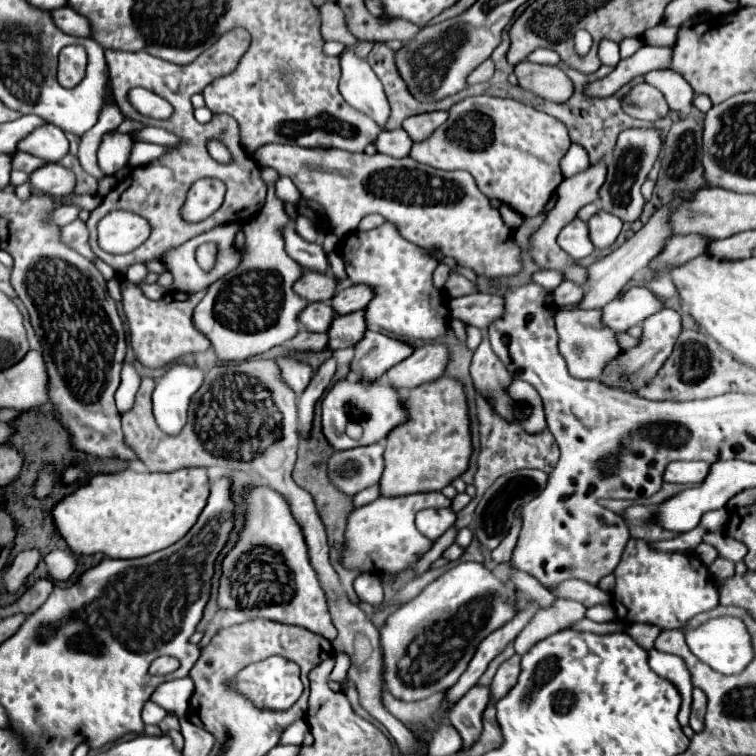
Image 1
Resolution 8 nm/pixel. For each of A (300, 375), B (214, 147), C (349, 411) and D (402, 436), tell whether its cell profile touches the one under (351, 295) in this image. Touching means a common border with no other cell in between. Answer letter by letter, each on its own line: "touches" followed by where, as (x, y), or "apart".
A: apart
B: apart
C: apart
D: apart

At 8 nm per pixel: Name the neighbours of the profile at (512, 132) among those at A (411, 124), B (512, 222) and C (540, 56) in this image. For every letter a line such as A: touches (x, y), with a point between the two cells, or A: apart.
A: touches (435, 130)
B: touches (514, 208)
C: apart

